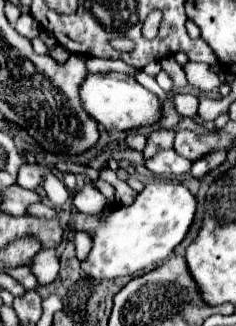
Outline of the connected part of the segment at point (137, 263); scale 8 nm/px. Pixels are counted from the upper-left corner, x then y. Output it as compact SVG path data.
M150 182L130 206L112 206L106 218L102 214L76 212L76 230L92 236L92 250L82 262L82 270L94 280L112 280L156 268L182 242L194 220L194 212L196 198L178 182Z

